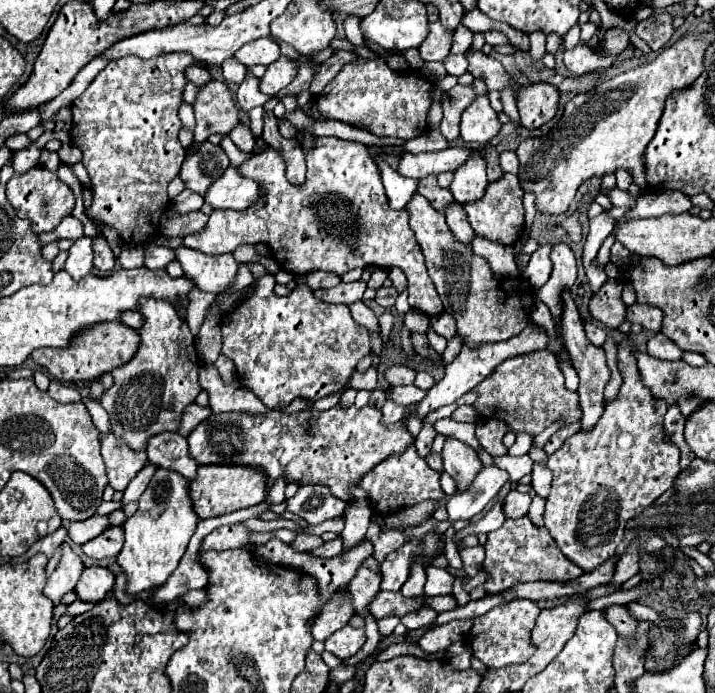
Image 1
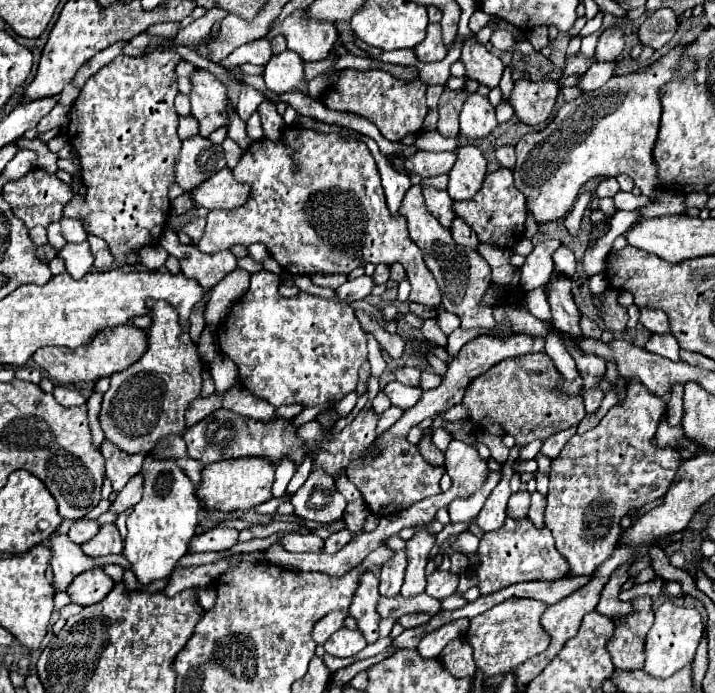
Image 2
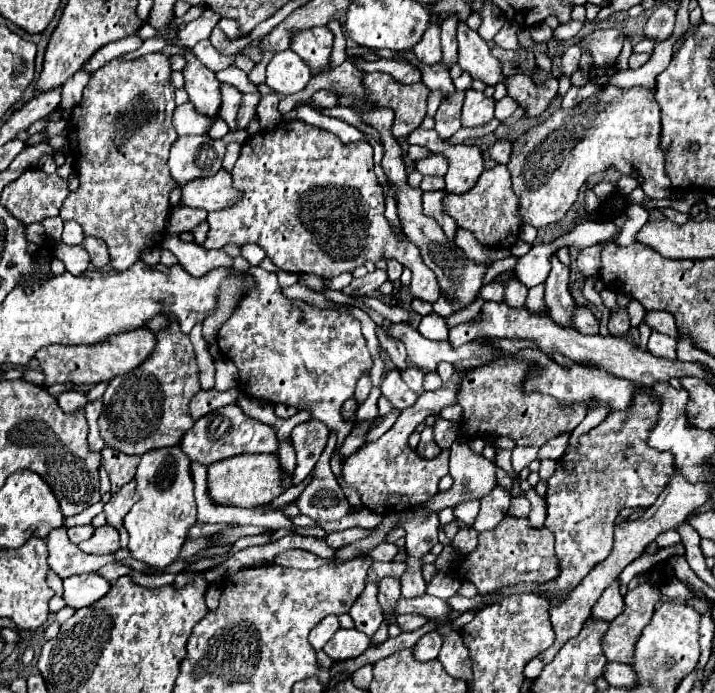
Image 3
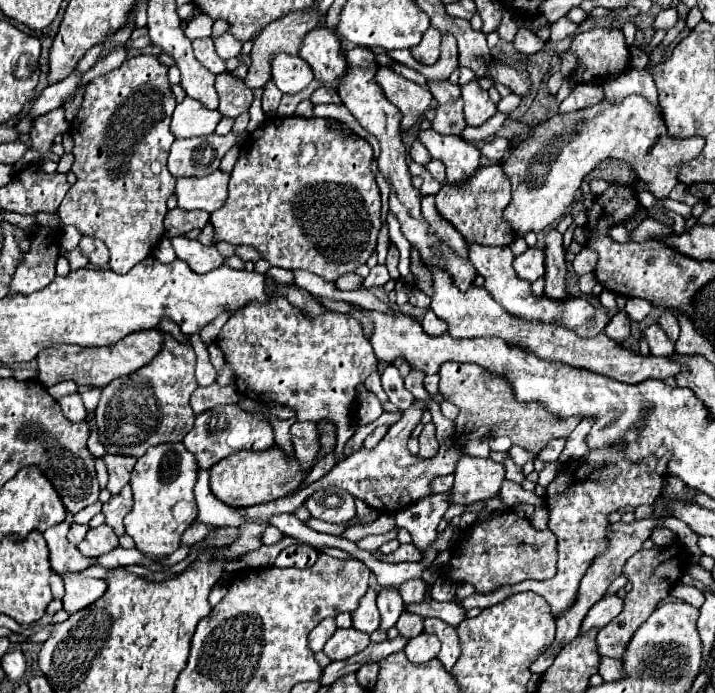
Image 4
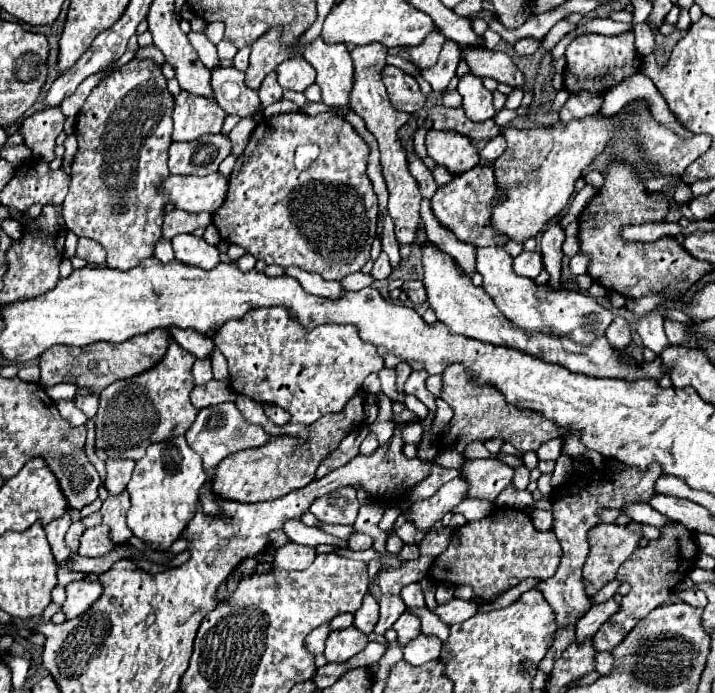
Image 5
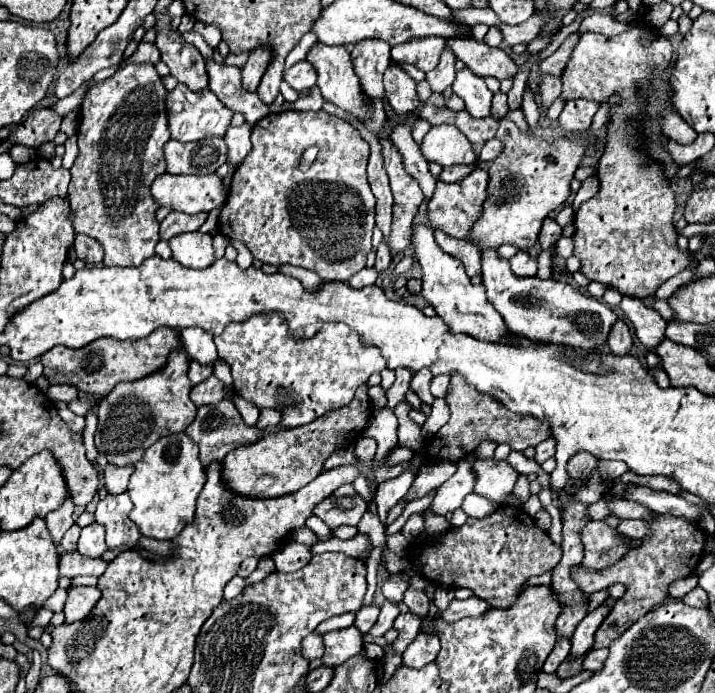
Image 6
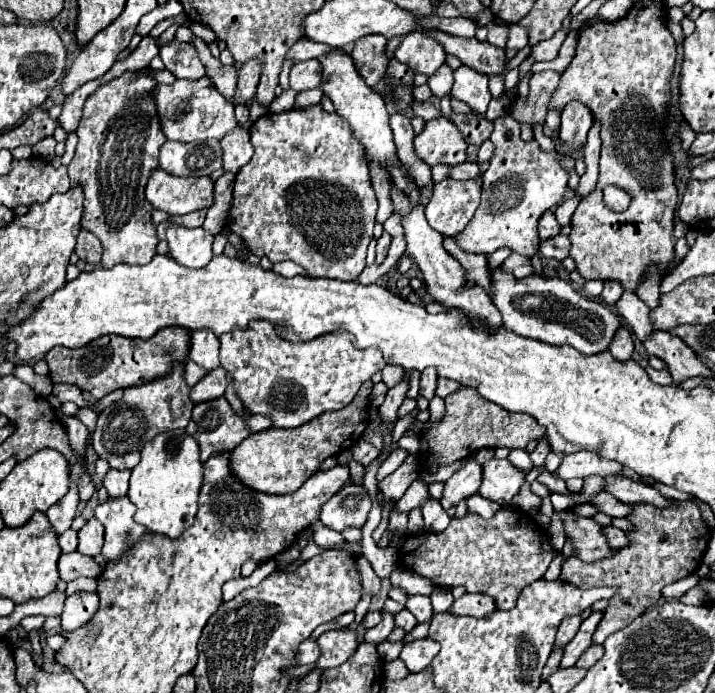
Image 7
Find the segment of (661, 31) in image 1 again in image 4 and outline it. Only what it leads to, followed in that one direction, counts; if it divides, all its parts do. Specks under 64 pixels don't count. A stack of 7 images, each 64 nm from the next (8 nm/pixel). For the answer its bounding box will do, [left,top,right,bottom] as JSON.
[652,8,678,30]

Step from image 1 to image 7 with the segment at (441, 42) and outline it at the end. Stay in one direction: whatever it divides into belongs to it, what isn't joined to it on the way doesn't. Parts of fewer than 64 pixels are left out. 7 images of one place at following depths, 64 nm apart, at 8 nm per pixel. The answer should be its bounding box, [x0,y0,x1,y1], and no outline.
[394,34,446,76]

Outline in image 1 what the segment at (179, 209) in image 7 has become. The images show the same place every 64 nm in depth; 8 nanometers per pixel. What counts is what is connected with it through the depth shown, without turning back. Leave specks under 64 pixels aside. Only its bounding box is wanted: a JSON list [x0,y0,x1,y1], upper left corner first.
[204,166,258,210]

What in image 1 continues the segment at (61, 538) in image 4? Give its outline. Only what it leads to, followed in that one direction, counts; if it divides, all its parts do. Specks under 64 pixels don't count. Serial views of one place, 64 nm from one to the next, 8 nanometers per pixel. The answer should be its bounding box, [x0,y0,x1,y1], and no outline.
[42,542,84,608]

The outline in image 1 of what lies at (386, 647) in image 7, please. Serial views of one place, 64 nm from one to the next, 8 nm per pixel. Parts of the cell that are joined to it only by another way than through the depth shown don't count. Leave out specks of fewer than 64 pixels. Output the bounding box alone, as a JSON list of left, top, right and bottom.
[402,608,438,630]

